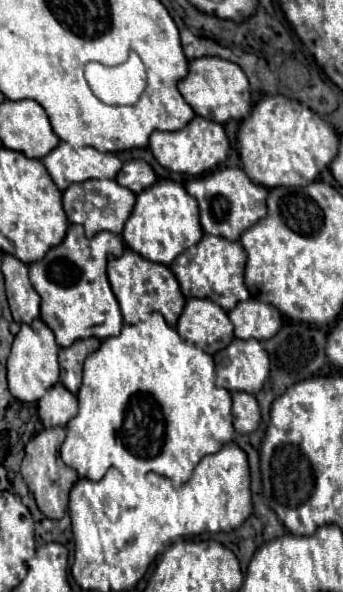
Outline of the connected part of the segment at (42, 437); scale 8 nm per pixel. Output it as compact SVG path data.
M54 426L54 428L42 428L28 444L26 444L26 454L22 460L22 478L26 482L26 486L30 488L30 492L36 498L38 508L48 516L48 518L62 518L66 514L68 508L68 494L74 486L74 482L78 480L76 470L68 468L62 460L60 460L60 446L64 442L66 430L62 426Z

